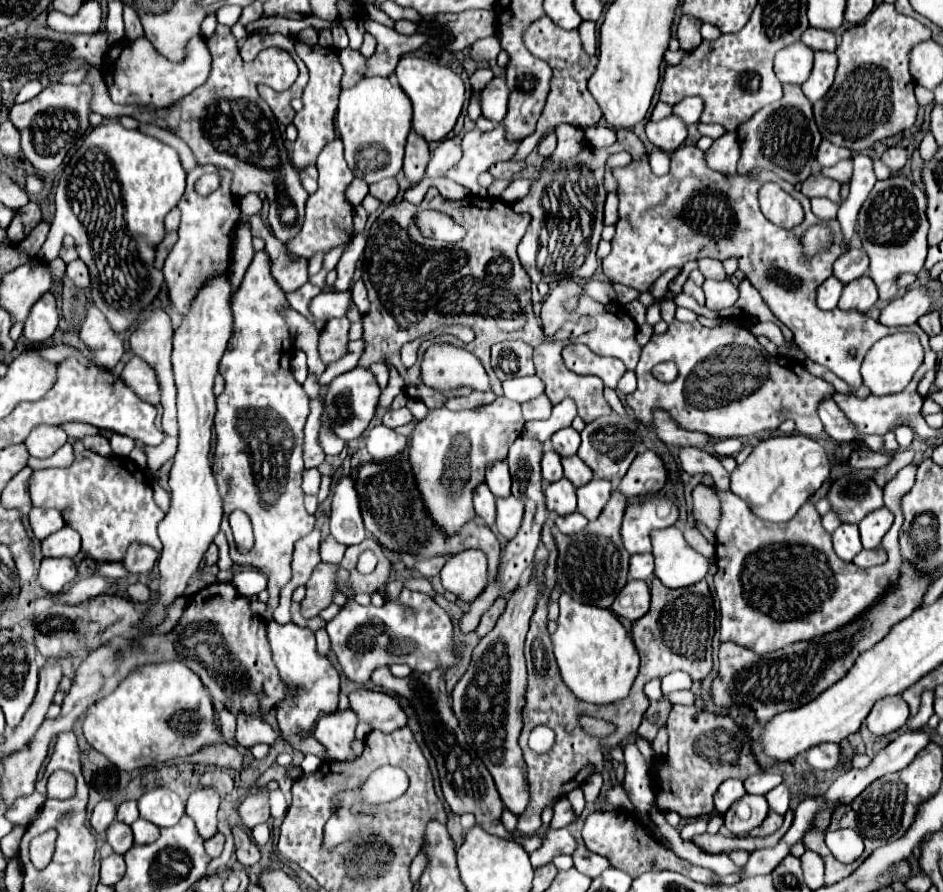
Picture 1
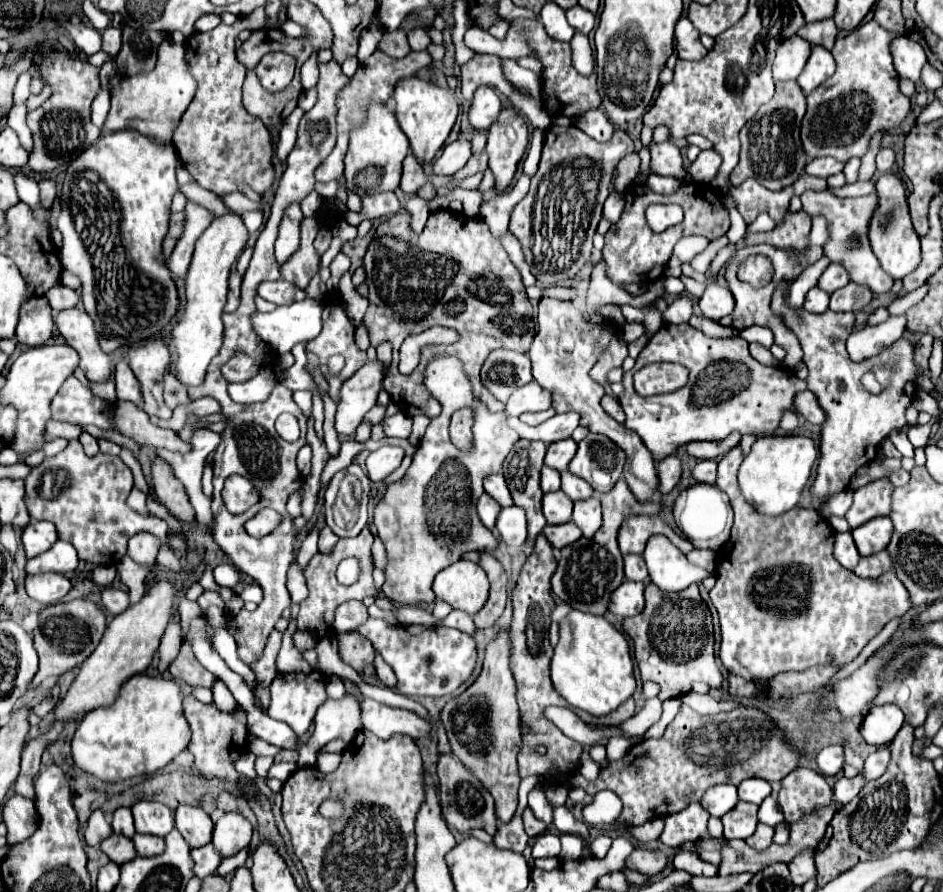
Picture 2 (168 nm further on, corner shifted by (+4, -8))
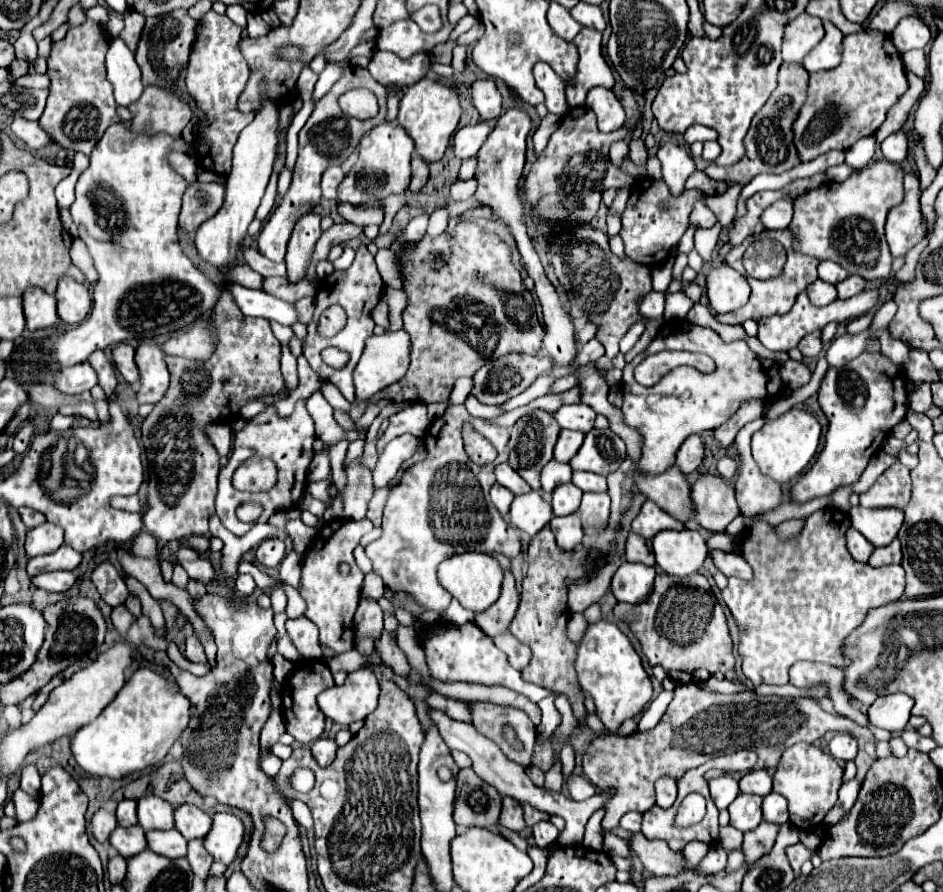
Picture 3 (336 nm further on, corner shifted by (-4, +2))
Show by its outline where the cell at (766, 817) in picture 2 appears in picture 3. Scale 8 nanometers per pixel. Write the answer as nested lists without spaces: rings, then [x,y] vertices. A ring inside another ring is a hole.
[[[768,793],[762,803],[762,813],[764,821],[774,825],[784,825],[788,823],[788,801],[778,793]]]

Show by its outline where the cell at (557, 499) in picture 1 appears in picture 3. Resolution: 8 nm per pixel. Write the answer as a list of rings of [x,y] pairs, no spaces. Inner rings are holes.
[[[572,483],[558,485],[558,489],[554,489],[554,493],[552,493],[554,515],[576,513],[580,507],[580,499],[582,499],[582,491],[576,485],[572,485]]]

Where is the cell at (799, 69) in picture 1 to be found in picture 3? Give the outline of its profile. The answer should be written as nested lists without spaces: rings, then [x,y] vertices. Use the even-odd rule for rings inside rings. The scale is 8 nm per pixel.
[[[800,13],[784,29],[784,43],[782,43],[784,61],[802,63],[806,53],[812,47],[816,47],[822,37],[824,37],[822,21],[818,17],[810,17],[808,13]]]

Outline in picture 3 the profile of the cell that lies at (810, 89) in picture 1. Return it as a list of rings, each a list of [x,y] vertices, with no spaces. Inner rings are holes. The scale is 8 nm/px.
[[[824,21],[824,29],[826,35],[822,37],[822,41],[802,61],[808,73],[834,69],[842,59],[842,39],[844,39],[842,31],[838,31],[836,25],[832,25],[830,21]]]

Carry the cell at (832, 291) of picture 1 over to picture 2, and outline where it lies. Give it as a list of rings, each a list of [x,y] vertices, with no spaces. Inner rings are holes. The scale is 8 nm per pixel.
[[[814,287],[804,301],[804,309],[810,313],[824,313],[828,309],[828,299],[830,295],[826,291],[822,291],[820,287]]]

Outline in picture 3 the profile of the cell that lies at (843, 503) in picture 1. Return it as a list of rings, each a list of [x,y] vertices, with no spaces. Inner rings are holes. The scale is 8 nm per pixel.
[[[896,461],[876,479],[868,491],[860,493],[860,505],[904,509],[910,501],[910,487],[910,471],[900,461]]]

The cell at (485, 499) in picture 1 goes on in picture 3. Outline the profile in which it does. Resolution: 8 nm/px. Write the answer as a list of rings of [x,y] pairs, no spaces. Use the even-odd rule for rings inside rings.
[[[492,485],[492,491],[490,491],[490,497],[492,497],[492,503],[496,505],[496,509],[502,513],[502,515],[508,515],[508,509],[512,505],[512,499],[514,499],[514,493],[510,493],[510,489],[502,487],[502,485]]]

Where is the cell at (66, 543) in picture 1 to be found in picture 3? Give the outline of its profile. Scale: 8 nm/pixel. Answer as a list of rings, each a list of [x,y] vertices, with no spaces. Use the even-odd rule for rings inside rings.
[[[68,545],[58,547],[54,553],[34,557],[28,561],[28,575],[34,577],[44,571],[74,571],[82,561],[82,555]]]

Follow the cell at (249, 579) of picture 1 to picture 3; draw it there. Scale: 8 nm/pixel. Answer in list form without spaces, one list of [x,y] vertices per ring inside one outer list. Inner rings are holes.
[[[280,587],[274,589],[274,591],[270,593],[270,599],[272,599],[272,609],[274,609],[274,613],[282,613],[284,607],[286,607],[286,595],[284,595],[284,591],[282,591]]]

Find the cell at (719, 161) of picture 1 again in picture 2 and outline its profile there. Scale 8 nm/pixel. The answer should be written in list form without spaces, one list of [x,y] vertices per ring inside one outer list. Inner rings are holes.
[[[706,149],[700,151],[696,161],[688,167],[688,175],[696,183],[712,183],[720,171],[720,165],[722,165],[722,157],[718,155],[718,151]]]

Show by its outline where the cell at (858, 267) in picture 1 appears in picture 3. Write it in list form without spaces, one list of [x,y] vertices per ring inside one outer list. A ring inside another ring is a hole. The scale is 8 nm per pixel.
[[[820,261],[818,277],[822,281],[826,281],[826,283],[836,285],[836,283],[840,283],[840,281],[844,281],[848,277],[848,271],[844,267],[840,267],[838,263],[834,263],[834,261]]]

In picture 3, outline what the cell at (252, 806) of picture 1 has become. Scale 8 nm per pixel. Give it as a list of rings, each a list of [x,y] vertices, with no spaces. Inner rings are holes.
[[[216,813],[212,817],[212,827],[208,835],[202,839],[202,843],[206,843],[206,849],[210,851],[214,861],[230,865],[236,857],[242,839],[244,839],[244,825],[236,815]]]

